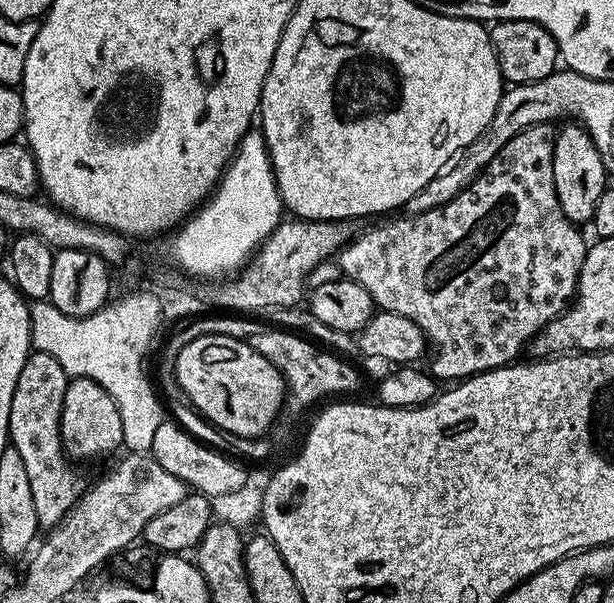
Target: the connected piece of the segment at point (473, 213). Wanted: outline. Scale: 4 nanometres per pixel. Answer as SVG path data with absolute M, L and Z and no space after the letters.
M549 123L532 125L528 129L516 133L516 137L512 137L512 141L508 141L508 145L504 145L504 149L500 149L500 153L496 153L496 157L492 157L492 161L482 170L480 177L476 177L476 181L472 181L472 185L468 185L468 189L464 189L464 193L460 193L452 201L448 201L448 205L419 215L403 214L402 219L387 218L382 221L387 221L387 223L382 223L379 227L370 227L363 235L362 232L355 234L354 238L336 256L337 265L342 270L343 276L364 285L364 289L368 289L368 293L372 297L375 308L388 313L400 313L400 317L408 317L408 321L416 321L418 328L426 334L432 351L438 354L431 361L430 367L428 366L429 374L435 380L461 381L469 379L472 375L479 375L515 362L521 356L518 354L525 347L527 350L531 346L532 340L555 317L566 310L577 292L578 274L584 265L588 242L586 243L585 237L578 232L581 230L575 223L568 217L564 217L564 209L560 209L560 201L556 197L556 185L552 181L552 153L554 152L555 134L555 128Z

